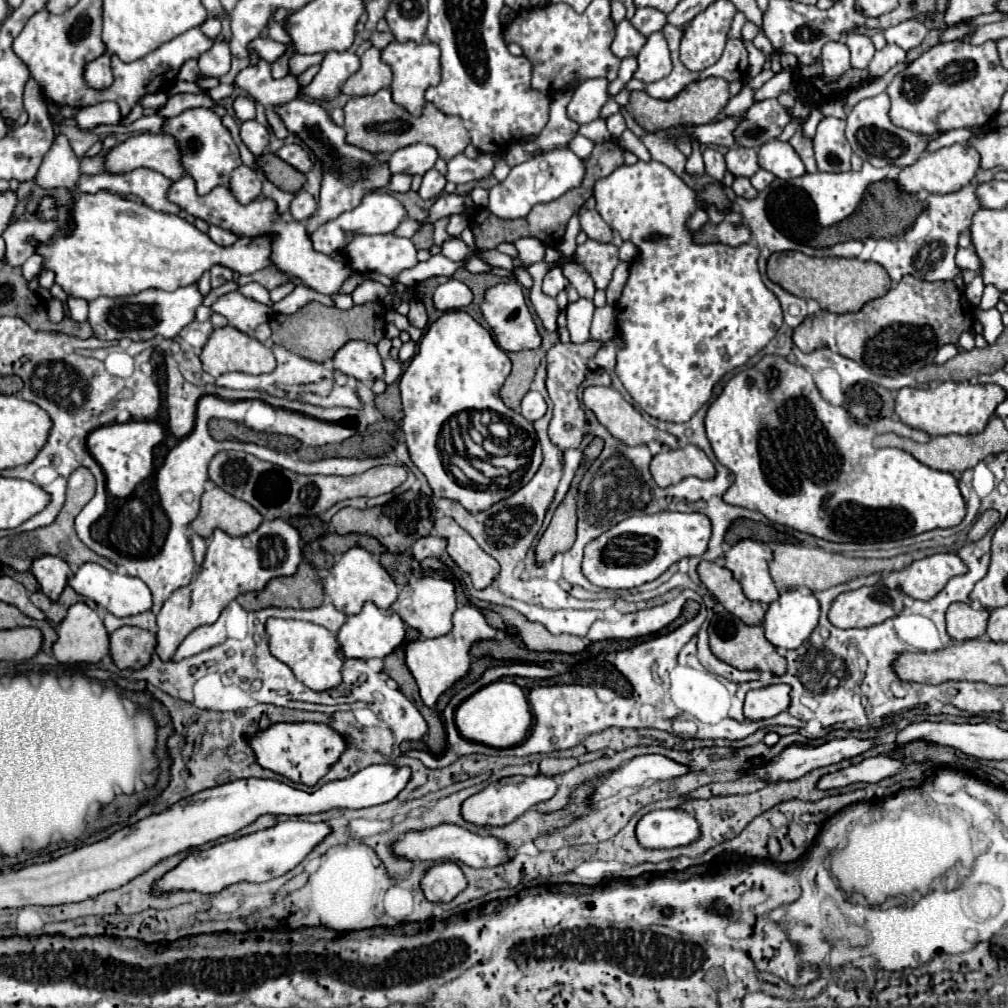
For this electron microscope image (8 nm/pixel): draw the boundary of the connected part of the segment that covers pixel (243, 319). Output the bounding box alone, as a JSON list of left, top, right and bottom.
[211,291,271,335]

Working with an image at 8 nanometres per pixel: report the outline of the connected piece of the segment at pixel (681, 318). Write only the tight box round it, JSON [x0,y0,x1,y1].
[595,161,783,423]

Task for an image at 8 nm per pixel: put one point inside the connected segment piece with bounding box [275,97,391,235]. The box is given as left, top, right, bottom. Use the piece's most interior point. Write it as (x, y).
(348, 176)

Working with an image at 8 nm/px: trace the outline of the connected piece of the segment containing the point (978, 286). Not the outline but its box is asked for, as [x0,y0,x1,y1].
[963,275,985,307]

